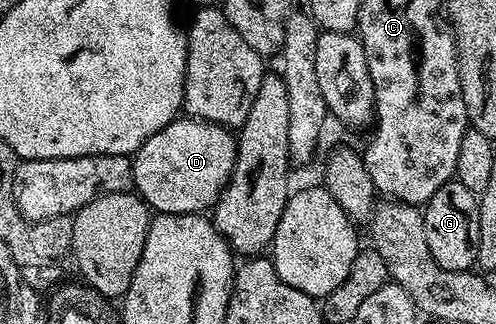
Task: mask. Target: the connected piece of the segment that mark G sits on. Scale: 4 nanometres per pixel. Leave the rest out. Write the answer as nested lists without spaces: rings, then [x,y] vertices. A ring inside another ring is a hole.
[[[458,180],[447,182],[422,207],[425,241],[441,268],[471,270],[479,261],[479,200],[476,191]]]

